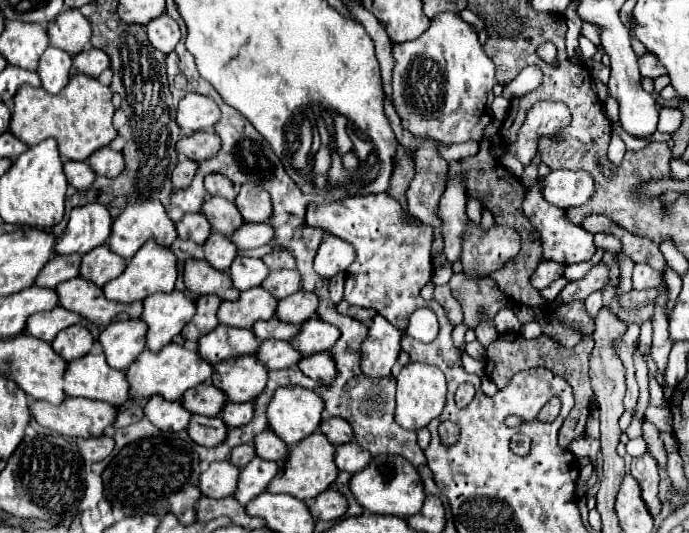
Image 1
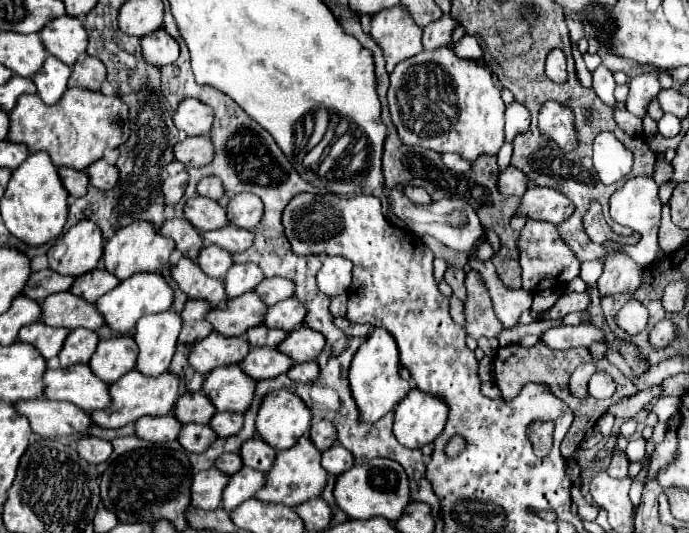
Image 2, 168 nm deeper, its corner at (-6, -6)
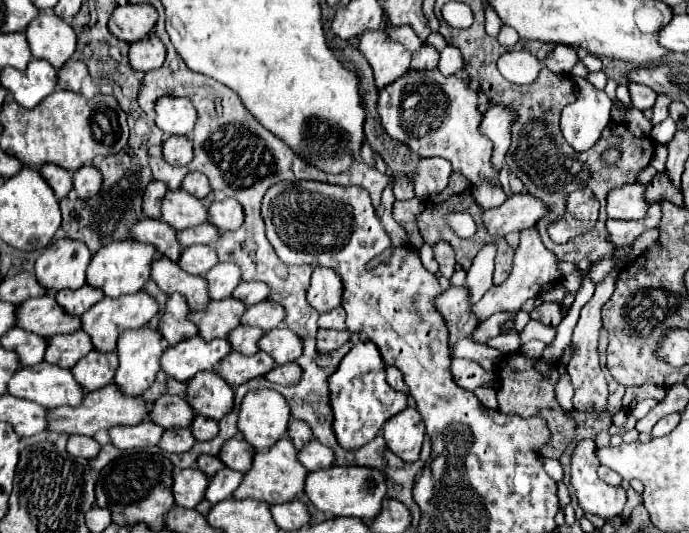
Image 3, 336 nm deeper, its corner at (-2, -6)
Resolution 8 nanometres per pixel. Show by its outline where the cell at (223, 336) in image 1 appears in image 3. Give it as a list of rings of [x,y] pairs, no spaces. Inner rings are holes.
[[[197,335],[167,347],[161,355],[161,371],[177,381],[189,381],[199,371],[213,369],[229,351],[231,345],[227,339],[213,339],[207,343]]]

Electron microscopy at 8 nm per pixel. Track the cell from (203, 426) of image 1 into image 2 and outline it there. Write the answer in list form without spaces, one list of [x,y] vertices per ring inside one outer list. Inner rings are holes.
[[[183,425],[181,433],[179,433],[179,443],[191,451],[191,453],[199,453],[205,451],[207,447],[211,447],[211,443],[215,443],[215,431],[211,431],[211,425]]]

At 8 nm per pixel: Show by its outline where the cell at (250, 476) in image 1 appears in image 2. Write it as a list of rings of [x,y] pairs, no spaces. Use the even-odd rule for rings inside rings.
[[[243,467],[235,475],[231,475],[225,491],[223,491],[223,509],[229,513],[235,511],[243,501],[255,497],[255,493],[263,487],[265,473],[255,471],[251,467]]]

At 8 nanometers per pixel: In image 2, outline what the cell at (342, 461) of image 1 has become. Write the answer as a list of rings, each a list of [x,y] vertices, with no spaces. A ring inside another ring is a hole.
[[[335,443],[331,449],[323,451],[323,467],[331,473],[331,475],[341,475],[343,471],[349,471],[355,465],[355,457],[351,455],[351,451],[347,451],[345,447],[339,447],[339,443]]]

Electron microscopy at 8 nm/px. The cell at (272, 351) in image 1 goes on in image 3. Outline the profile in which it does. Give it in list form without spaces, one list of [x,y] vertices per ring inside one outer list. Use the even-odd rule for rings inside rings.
[[[231,351],[227,357],[221,359],[219,363],[219,375],[231,385],[237,387],[249,379],[261,377],[265,373],[269,373],[275,367],[275,361],[271,359],[271,355],[259,351],[251,357],[245,357],[241,353]]]

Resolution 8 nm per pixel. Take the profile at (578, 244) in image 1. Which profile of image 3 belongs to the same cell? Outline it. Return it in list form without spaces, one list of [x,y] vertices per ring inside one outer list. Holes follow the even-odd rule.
[[[535,227],[525,229],[521,233],[521,243],[515,249],[515,259],[513,259],[513,271],[511,271],[511,275],[501,285],[491,287],[481,297],[481,301],[471,307],[471,311],[473,311],[473,315],[477,317],[479,323],[483,323],[485,319],[489,319],[497,311],[519,311],[519,307],[527,299],[539,295],[539,289],[541,289],[543,283],[555,283],[559,279],[561,279],[561,275],[557,273],[557,257],[541,243],[539,233],[535,231]]]

